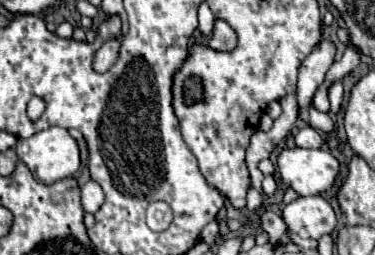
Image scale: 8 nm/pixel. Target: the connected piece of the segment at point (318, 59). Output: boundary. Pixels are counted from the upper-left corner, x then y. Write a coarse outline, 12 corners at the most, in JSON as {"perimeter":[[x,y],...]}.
{"perimeter":[[323,38],[299,68],[299,106],[309,106],[335,58]]}

